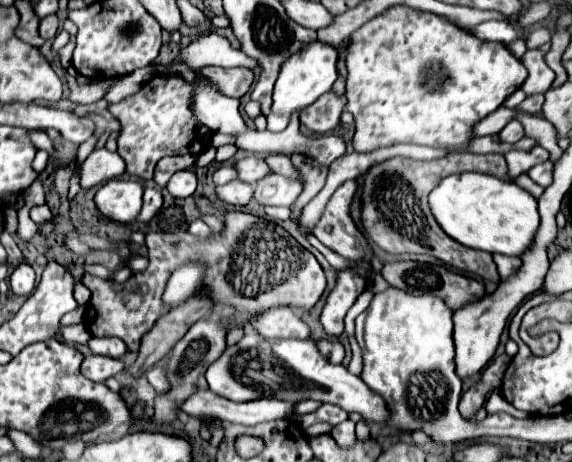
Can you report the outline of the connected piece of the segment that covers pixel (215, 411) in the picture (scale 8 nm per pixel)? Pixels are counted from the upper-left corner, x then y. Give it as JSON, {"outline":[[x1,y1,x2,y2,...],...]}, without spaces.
{"outline":[[196,389,188,399,180,403,180,409,190,417,210,417,238,425,258,425,292,415,292,403,278,399,258,399,248,403,236,403,224,399,210,389]]}

